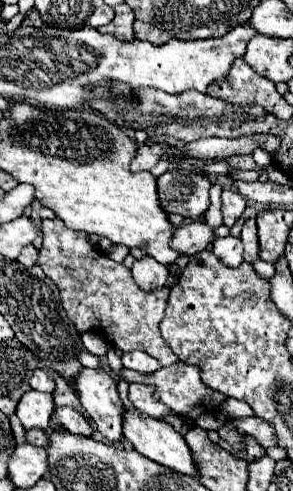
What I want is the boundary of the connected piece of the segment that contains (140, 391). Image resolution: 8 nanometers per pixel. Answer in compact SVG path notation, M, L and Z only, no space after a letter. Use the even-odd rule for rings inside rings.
M129 384L129 400L135 404L139 412L145 412L153 418L161 418L171 412L169 408L163 408L161 402L153 400L153 388L147 388L145 384Z

